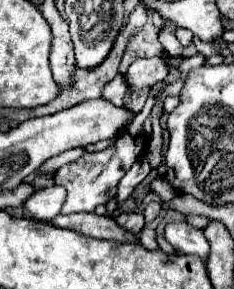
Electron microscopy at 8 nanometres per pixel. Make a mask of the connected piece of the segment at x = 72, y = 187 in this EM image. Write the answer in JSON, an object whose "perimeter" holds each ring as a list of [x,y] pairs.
{"perimeter":[[[125,130],[117,134],[113,146],[105,148],[103,152],[85,152],[79,160],[61,166],[53,180],[55,184],[63,186],[67,190],[67,200],[63,204],[61,214],[73,214],[73,212],[93,212],[99,204],[107,204],[117,194],[119,180],[125,176],[125,172],[133,166],[133,162],[145,154],[149,138],[147,136],[131,136]]]}

